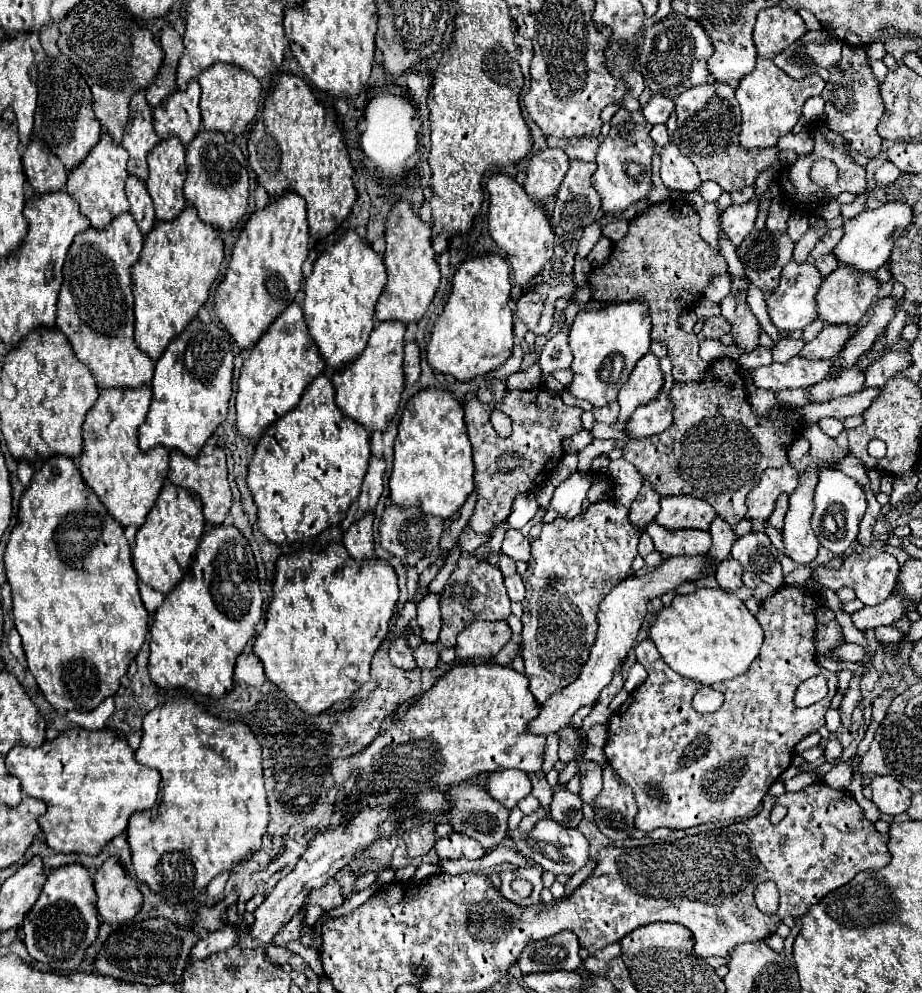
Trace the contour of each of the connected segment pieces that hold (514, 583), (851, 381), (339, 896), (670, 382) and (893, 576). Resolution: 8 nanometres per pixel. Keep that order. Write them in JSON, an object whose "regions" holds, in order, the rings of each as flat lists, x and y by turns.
{"regions":[[[514,574,510,578,506,578,506,588,508,588,508,596,512,602,520,602,524,600,524,582,522,582,522,576,520,574]],[[858,366,842,368,832,376,826,378,824,382,818,382,818,386,810,388,810,398,812,402,824,402,830,398,838,398,844,394,854,394,864,390,864,372]],[[336,882,314,890,314,894,310,894,310,898,304,902,306,904,306,924,314,926,322,912,342,906,344,900,346,900,346,896,342,892,342,886]],[[666,374,664,388,660,390,658,398,634,410,634,414,630,416,626,424,630,438,646,438,652,434,660,434,672,424,672,416,674,416,674,404,670,400,672,386,674,386,674,378,672,374]],[[856,542,854,552,846,558,846,562,844,562,842,568,830,570,830,568,818,566,812,576,818,578,824,588,830,588,830,586,832,586,832,588,840,590,840,588,848,586,848,588,852,588,852,590,856,592,856,596,858,596,858,600,862,600,862,604,866,604,866,606,876,606,876,604,884,602,886,598,890,598,890,594,896,585,899,572,900,566,890,552,878,550,878,548,872,548,872,546,862,546,860,542]]]}

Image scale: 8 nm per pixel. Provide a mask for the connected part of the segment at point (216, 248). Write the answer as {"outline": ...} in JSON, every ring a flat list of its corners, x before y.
{"outline":[[184,208,172,222,158,222,146,236,140,260,132,268,134,294,134,336,138,348,150,358,158,360,170,340,186,328,204,306,212,282,220,274,224,252,222,240,212,226,206,226,194,208]]}

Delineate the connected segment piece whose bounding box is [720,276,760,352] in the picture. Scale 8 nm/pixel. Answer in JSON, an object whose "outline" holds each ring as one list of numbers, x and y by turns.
{"outline":[[732,276,730,278,732,290,730,294,720,302,722,316,732,324,732,332,736,336,736,344,744,348,744,352,750,352,758,346,758,320,750,312,750,306,746,304,748,296,748,280]]}

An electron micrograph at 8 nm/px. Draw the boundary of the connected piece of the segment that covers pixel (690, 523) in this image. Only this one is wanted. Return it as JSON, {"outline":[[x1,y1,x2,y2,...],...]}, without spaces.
{"outline":[[664,496,660,502,656,522,670,530,678,528,708,530,714,518,716,518,714,508,704,500,698,500,694,496]]}

